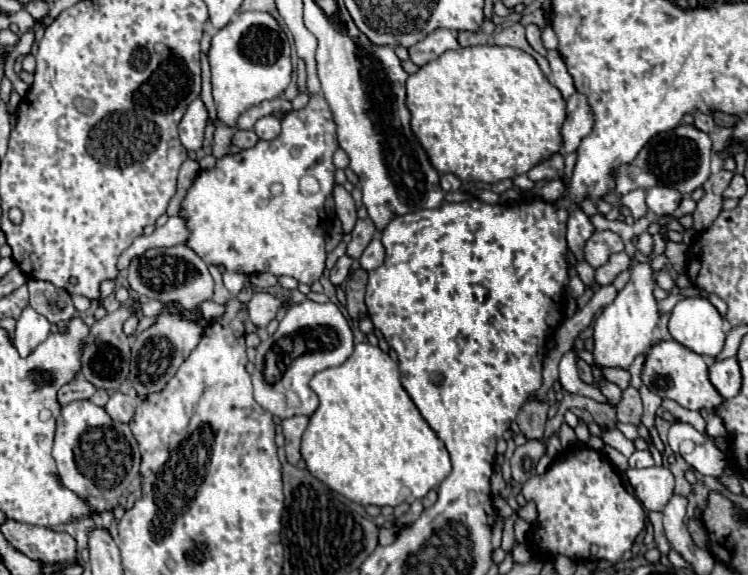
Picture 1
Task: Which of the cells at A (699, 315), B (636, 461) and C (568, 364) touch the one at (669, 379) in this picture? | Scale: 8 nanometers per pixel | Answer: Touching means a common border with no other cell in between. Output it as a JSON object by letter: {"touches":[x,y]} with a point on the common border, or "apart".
{"A":{"touches":[690,349]},"B":"apart","C":"apart"}

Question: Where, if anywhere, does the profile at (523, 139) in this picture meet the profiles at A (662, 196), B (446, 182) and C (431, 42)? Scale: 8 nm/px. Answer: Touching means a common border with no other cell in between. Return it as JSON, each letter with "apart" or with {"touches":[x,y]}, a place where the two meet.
{"A":"apart","B":{"touches":[455,175]},"C":{"touches":[440,55]}}

